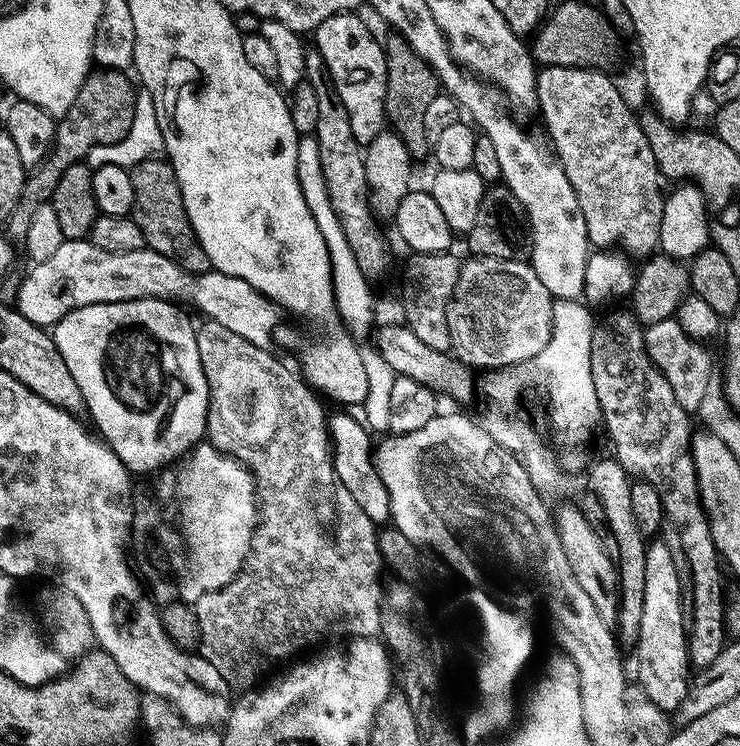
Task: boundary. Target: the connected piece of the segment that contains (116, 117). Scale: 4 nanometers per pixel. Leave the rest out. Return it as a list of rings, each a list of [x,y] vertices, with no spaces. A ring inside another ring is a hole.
[[[106,68],[89,72],[86,82],[82,82],[82,90],[78,90],[78,98],[74,98],[74,106],[70,106],[66,115],[59,117],[56,126],[56,143],[52,145],[51,152],[44,159],[43,164],[25,179],[22,186],[18,206],[6,225],[6,235],[13,245],[22,246],[26,242],[26,233],[30,231],[30,222],[38,206],[51,201],[54,186],[58,186],[58,178],[62,178],[62,174],[66,174],[70,166],[81,163],[94,146],[117,144],[122,138],[126,138],[134,122],[138,95],[133,77],[128,75],[129,73],[124,70]]]

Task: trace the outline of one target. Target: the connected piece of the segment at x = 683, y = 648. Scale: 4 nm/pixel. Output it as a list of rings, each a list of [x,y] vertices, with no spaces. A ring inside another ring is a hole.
[[[653,539],[646,547],[646,602],[638,641],[641,660],[638,684],[658,707],[672,714],[684,705],[690,687],[690,628],[686,623],[686,596],[680,593],[680,568],[676,565],[676,556],[671,546],[660,539]]]

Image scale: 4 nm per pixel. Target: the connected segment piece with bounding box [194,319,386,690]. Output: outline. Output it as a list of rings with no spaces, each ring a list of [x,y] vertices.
[[[205,319],[196,329],[196,341],[198,342],[198,358],[202,358],[202,370],[206,374],[208,383],[208,427],[206,429],[207,443],[212,444],[220,452],[227,456],[233,456],[235,460],[248,467],[252,477],[256,479],[256,495],[258,497],[258,523],[256,532],[252,536],[252,550],[244,562],[244,567],[239,574],[226,586],[222,586],[213,592],[202,594],[200,600],[195,601],[194,607],[200,623],[199,655],[205,656],[212,663],[214,670],[222,674],[222,678],[228,683],[229,689],[248,690],[261,679],[263,672],[271,673],[279,660],[324,640],[327,636],[344,636],[343,638],[376,638],[381,635],[380,623],[384,617],[382,605],[384,603],[385,581],[380,581],[380,566],[382,567],[382,553],[380,551],[380,537],[378,526],[358,506],[354,494],[338,478],[332,437],[328,435],[328,416],[320,403],[321,397],[310,387],[303,375],[291,372],[282,361],[267,348],[254,346],[254,342],[246,342],[234,330],[222,326],[219,322]]]

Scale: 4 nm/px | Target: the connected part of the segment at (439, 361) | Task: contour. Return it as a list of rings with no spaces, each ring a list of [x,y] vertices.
[[[381,323],[374,332],[374,337],[376,336],[374,347],[380,351],[382,358],[386,358],[386,362],[390,362],[390,370],[394,370],[397,376],[414,378],[416,382],[422,382],[424,386],[432,388],[441,397],[449,396],[452,400],[470,399],[473,369],[447,352],[430,350],[430,346],[424,345],[419,340],[418,334],[414,334],[414,330],[408,328],[407,323],[399,323],[384,325]]]

